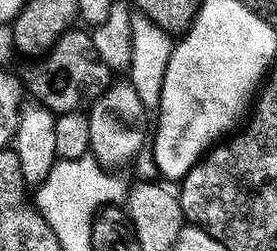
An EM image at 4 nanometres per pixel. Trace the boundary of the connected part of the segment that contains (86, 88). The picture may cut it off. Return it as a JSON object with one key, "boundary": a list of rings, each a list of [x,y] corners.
{"boundary":[[[79,26],[61,34],[61,38],[57,38],[46,56],[24,64],[27,65],[17,72],[22,87],[28,93],[31,91],[38,103],[56,114],[76,111],[83,96],[100,96],[113,83],[113,70],[108,64],[101,62],[101,54],[97,54],[97,46],[93,46],[91,32]]]}

